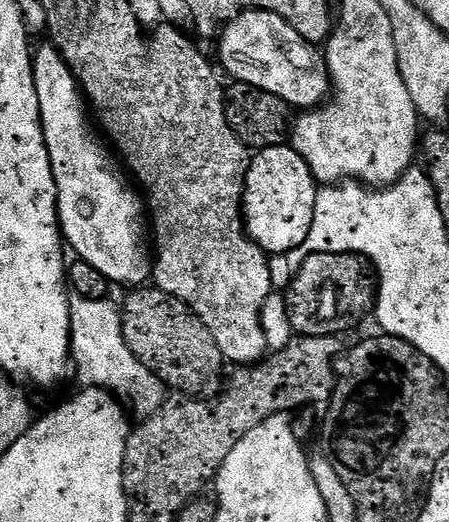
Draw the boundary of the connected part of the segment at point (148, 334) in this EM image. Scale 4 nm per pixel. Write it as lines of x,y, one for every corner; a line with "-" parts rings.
144,286
122,304
124,337
134,355
173,393
200,398
220,380
226,361
214,334
178,298
155,286

